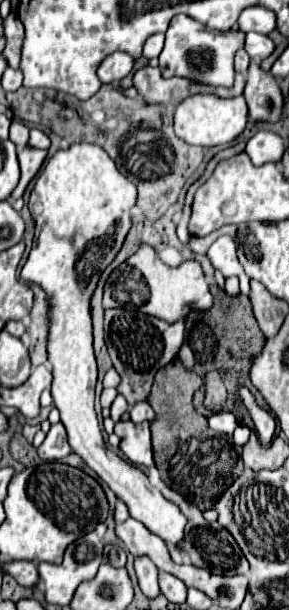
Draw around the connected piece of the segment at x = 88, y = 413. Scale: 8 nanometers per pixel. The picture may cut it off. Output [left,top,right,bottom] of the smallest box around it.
[22,143,186,543]

